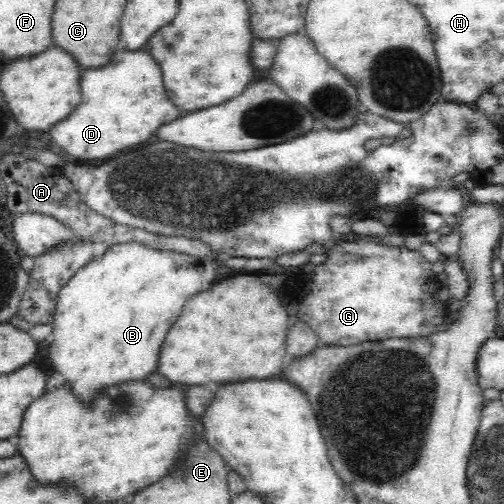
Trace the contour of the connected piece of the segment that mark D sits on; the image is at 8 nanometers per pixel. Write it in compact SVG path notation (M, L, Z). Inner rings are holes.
M116 50L116 54L110 58L110 62L108 62L106 66L92 70L82 70L81 100L82 103L75 110L72 110L66 119L57 122L56 126L52 126L47 133L50 134L54 145L56 144L57 147L62 148L60 152L66 160L74 160L75 162L82 160L82 162L86 162L86 164L88 164L88 162L92 164L92 160L106 160L106 158L112 158L112 156L118 154L120 150L126 150L126 148L130 148L130 146L136 146L136 144L146 142L146 140L154 134L154 130L158 130L162 124L168 124L168 122L172 122L172 120L176 120L176 118L180 116L180 110L178 110L178 108L168 100L168 96L166 96L166 90L164 90L164 86L162 86L162 70L160 70L160 66L154 62L152 56L144 54L142 50L136 50L136 52L118 52L118 50Z

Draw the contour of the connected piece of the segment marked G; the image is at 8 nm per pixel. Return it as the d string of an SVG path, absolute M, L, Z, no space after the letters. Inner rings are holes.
M356 235L353 241L339 239L327 248L326 262L314 267L310 292L298 308L297 318L316 333L320 345L350 346L364 341L389 338L424 338L444 330L447 306L438 298L441 286L432 273L432 263L420 251L376 242L375 238Z

